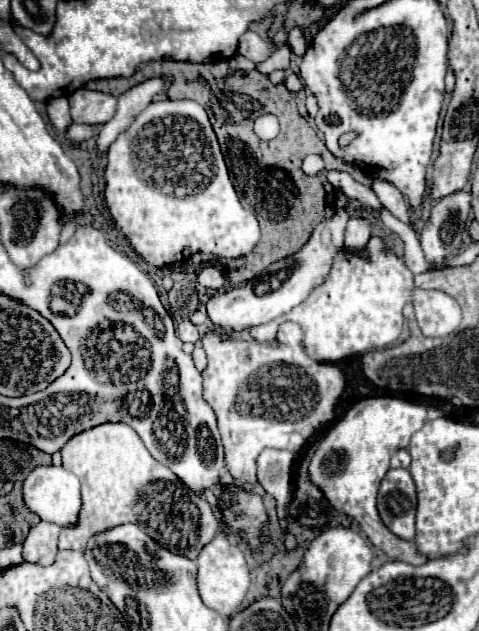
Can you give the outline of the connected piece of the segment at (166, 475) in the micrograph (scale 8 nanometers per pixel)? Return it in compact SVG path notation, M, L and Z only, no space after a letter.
M109 422L85 430L73 436L61 454L63 468L73 472L81 482L83 508L79 524L61 530L59 548L85 550L89 538L97 536L97 532L131 522L141 526L147 536L169 552L193 560L217 534L219 522L209 502L187 488L167 466L159 464L131 426Z

